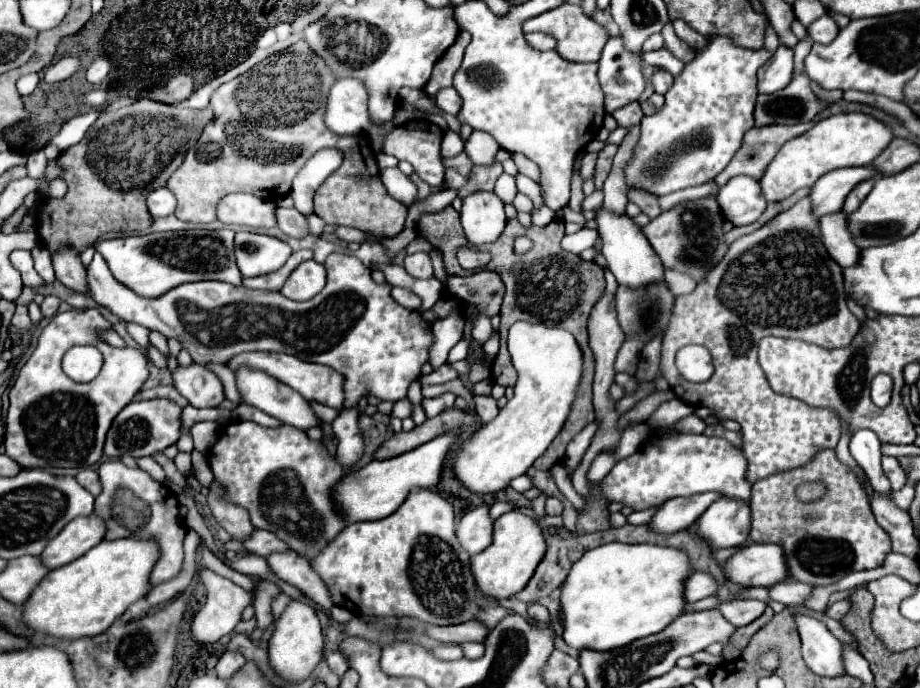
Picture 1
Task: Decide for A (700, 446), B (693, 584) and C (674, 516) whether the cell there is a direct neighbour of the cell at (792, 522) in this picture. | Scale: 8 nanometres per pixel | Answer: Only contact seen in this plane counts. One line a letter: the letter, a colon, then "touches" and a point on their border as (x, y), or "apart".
A: touches (750, 492)
B: apart
C: apart

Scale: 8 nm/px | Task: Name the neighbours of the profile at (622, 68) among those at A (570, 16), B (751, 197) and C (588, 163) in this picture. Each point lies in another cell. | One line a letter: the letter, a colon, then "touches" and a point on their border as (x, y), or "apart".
A: touches (602, 49)
B: apart
C: apart

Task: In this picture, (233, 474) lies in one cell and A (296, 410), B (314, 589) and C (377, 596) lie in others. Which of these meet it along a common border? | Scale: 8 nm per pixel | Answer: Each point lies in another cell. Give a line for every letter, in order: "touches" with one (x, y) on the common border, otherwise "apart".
A: touches (294, 426)
B: touches (298, 553)
C: touches (327, 542)

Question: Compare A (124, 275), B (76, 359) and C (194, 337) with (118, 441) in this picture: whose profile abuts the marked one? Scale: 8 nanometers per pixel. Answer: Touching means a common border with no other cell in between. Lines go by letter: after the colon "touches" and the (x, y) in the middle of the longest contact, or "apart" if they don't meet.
A: apart
B: apart
C: apart

